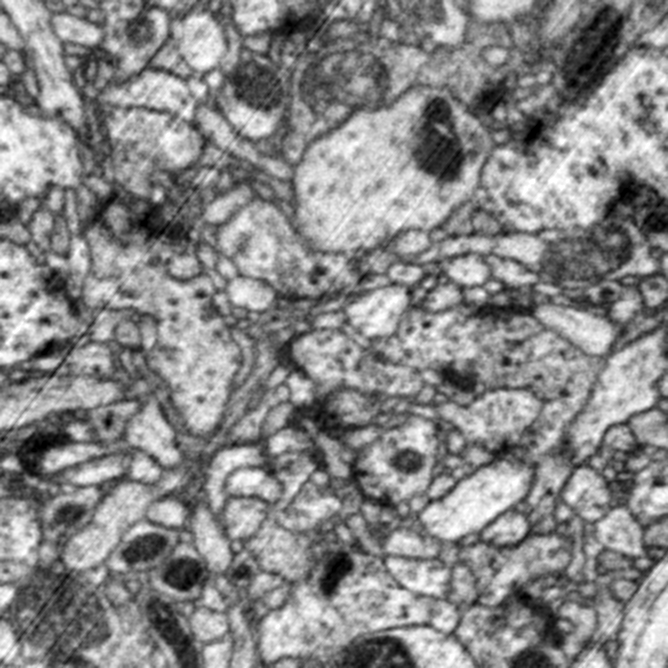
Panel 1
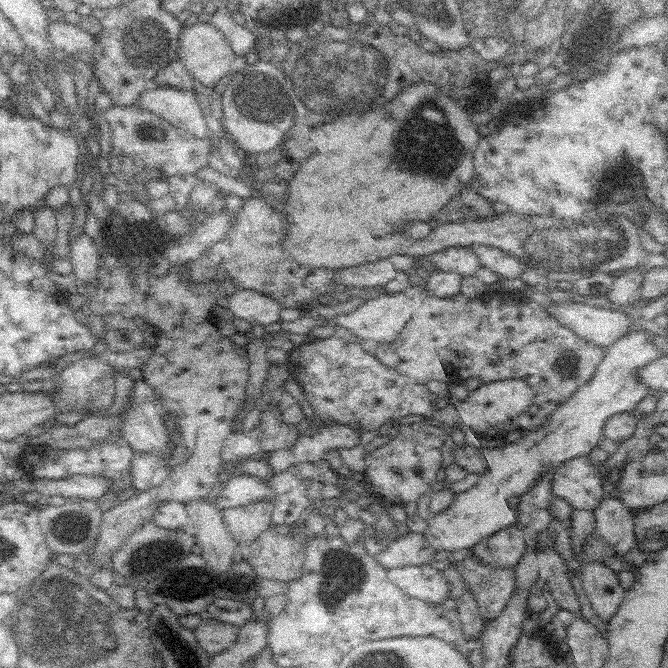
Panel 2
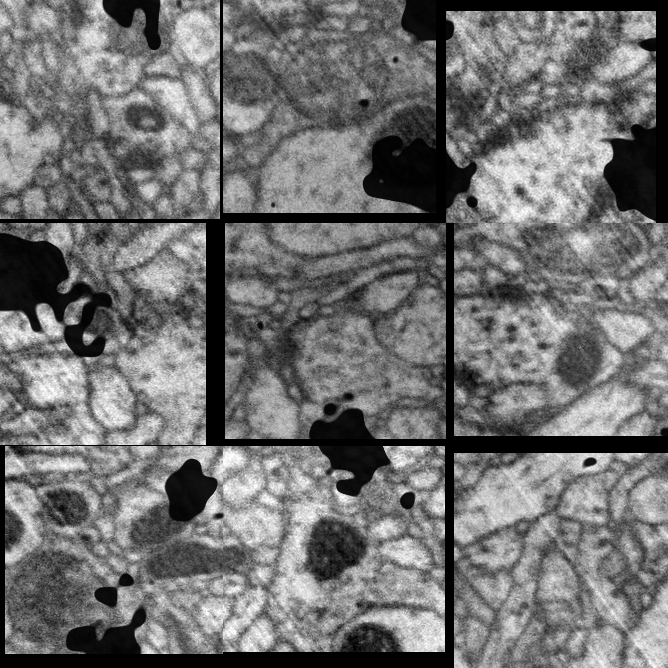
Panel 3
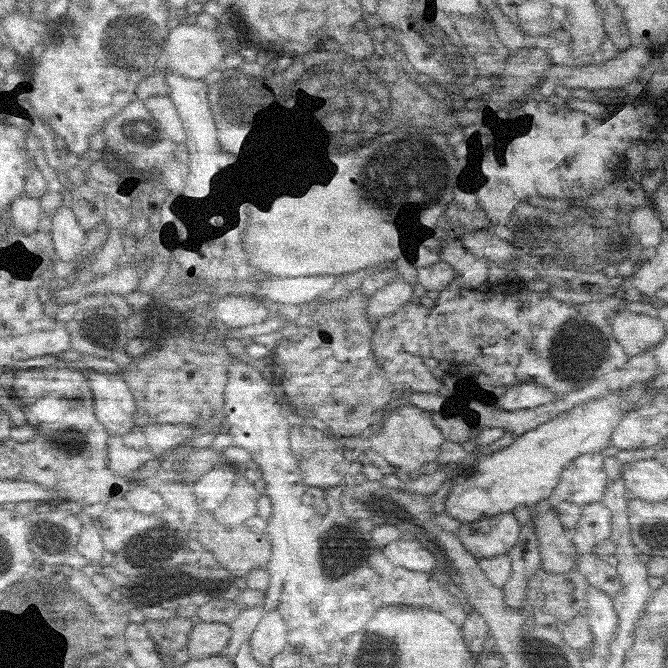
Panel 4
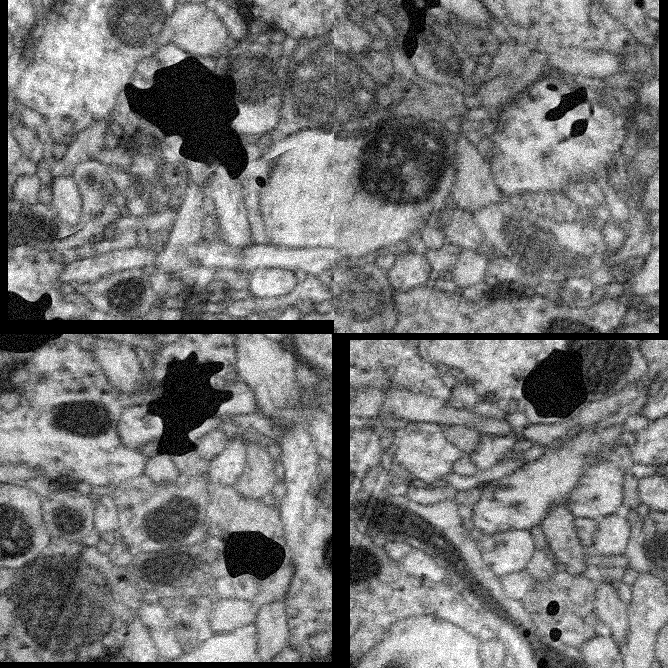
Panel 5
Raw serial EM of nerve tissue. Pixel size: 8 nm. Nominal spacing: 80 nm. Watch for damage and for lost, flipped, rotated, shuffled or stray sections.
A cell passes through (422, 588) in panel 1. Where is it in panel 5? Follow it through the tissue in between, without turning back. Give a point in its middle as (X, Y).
(416, 563)

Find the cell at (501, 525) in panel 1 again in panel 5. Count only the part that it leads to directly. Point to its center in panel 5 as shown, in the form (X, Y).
(504, 553)

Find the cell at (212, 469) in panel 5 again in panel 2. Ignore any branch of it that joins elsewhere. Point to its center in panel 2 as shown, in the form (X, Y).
(239, 490)

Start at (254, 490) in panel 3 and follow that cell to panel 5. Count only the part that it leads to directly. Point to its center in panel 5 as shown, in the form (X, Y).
(258, 479)

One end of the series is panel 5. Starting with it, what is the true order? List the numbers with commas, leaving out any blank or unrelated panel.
5, 4, 3, 2, 1

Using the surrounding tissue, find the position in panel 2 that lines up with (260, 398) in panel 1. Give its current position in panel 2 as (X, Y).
(265, 408)

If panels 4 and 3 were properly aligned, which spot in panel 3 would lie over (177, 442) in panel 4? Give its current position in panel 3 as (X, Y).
(167, 429)

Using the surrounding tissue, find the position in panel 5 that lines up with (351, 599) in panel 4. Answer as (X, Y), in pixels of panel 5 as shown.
(370, 613)

